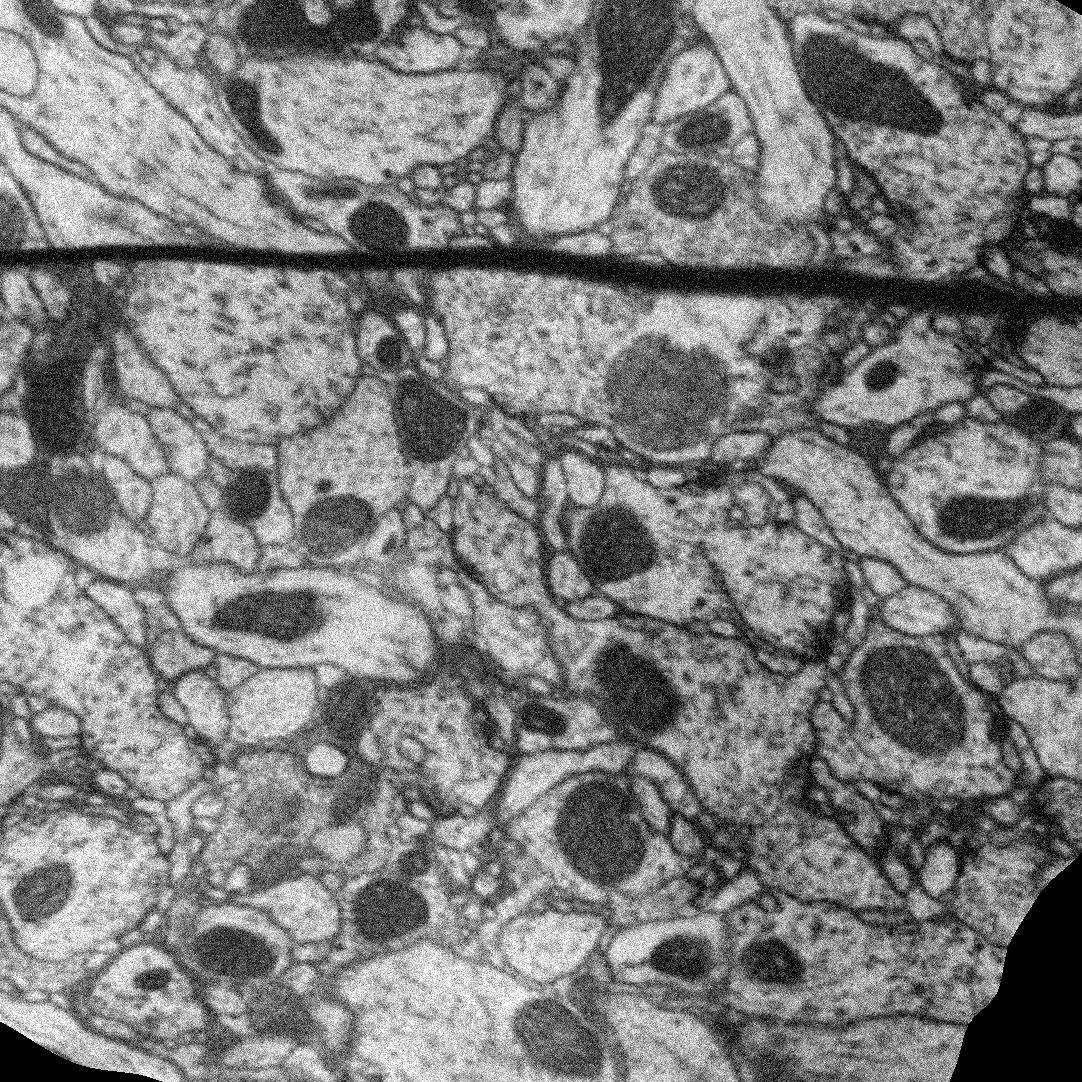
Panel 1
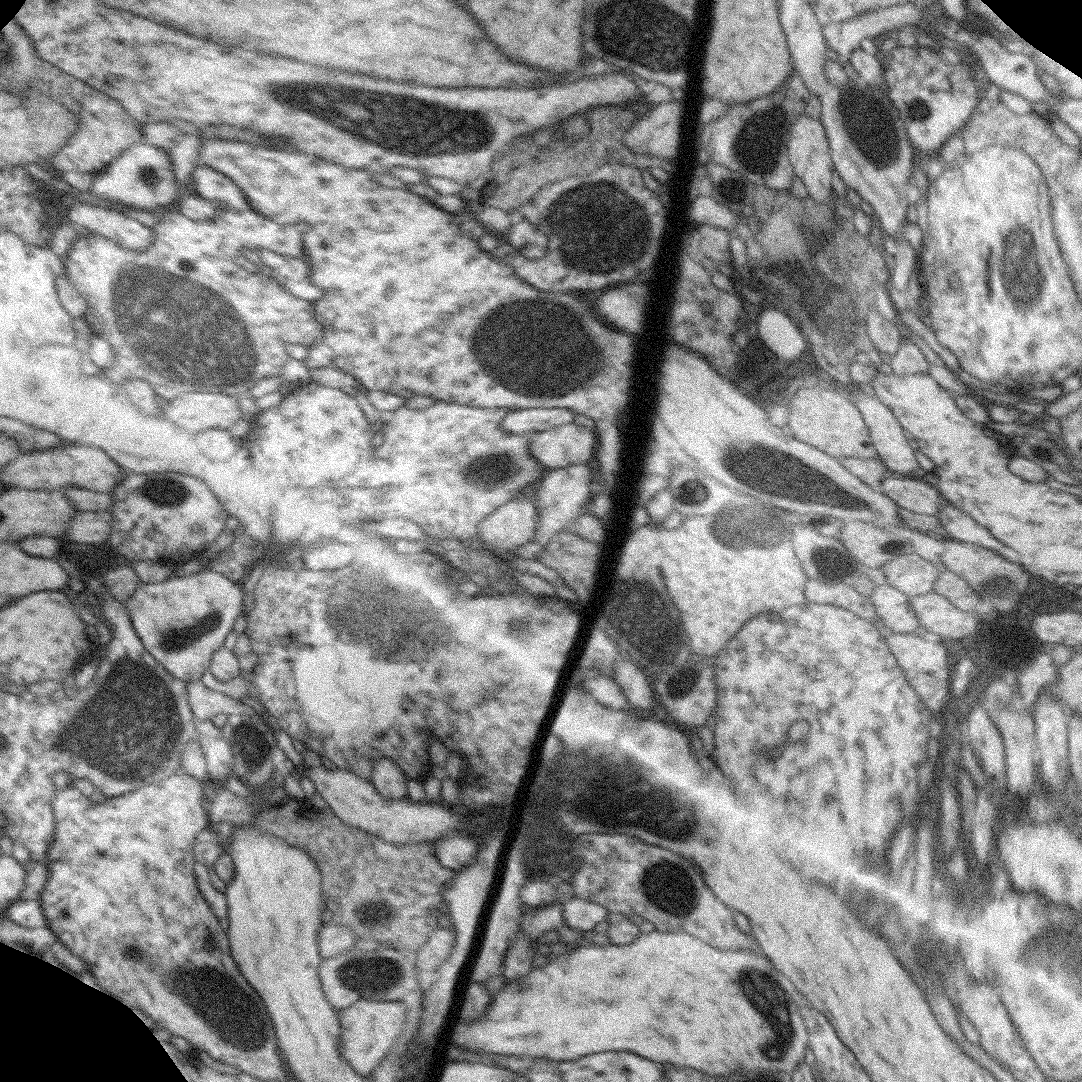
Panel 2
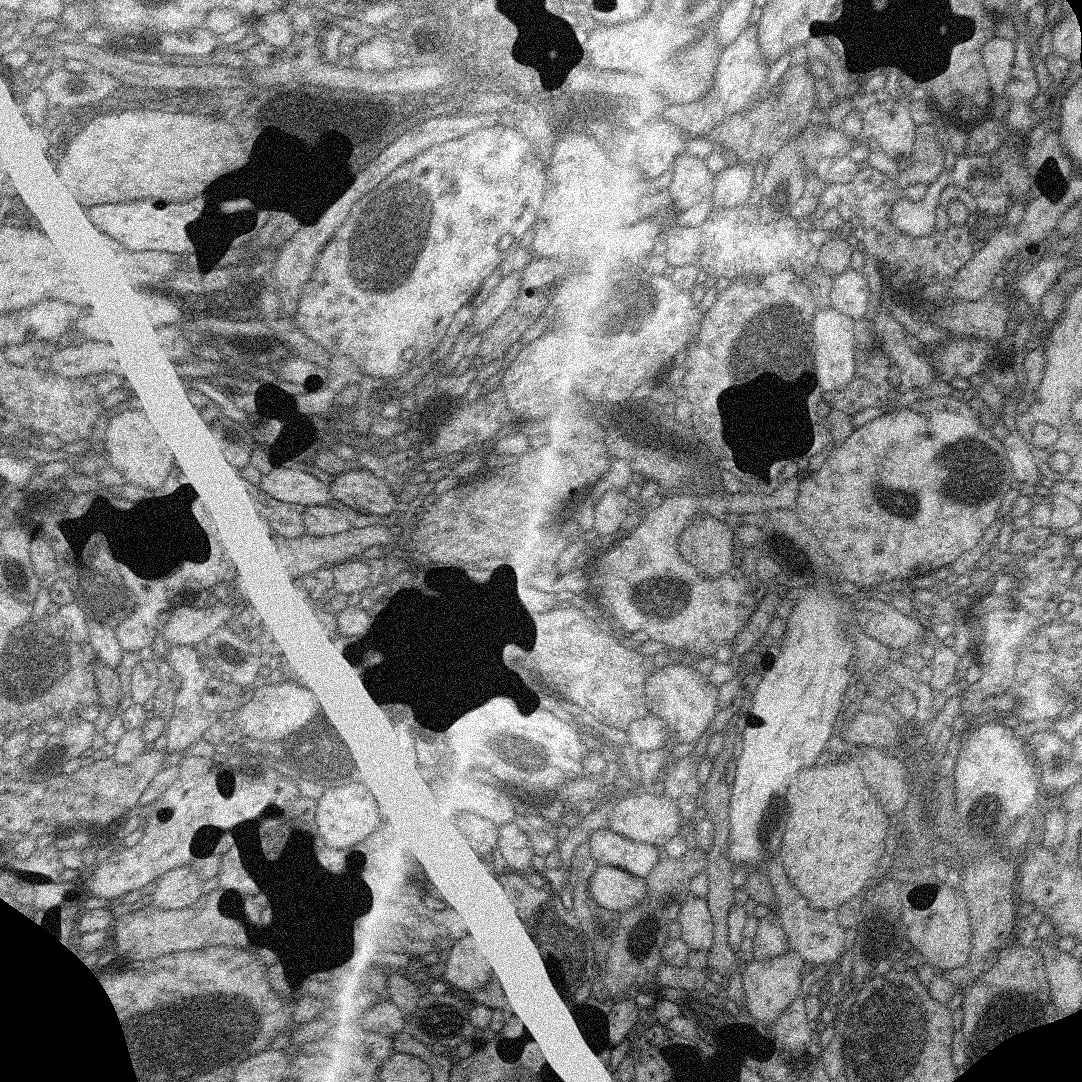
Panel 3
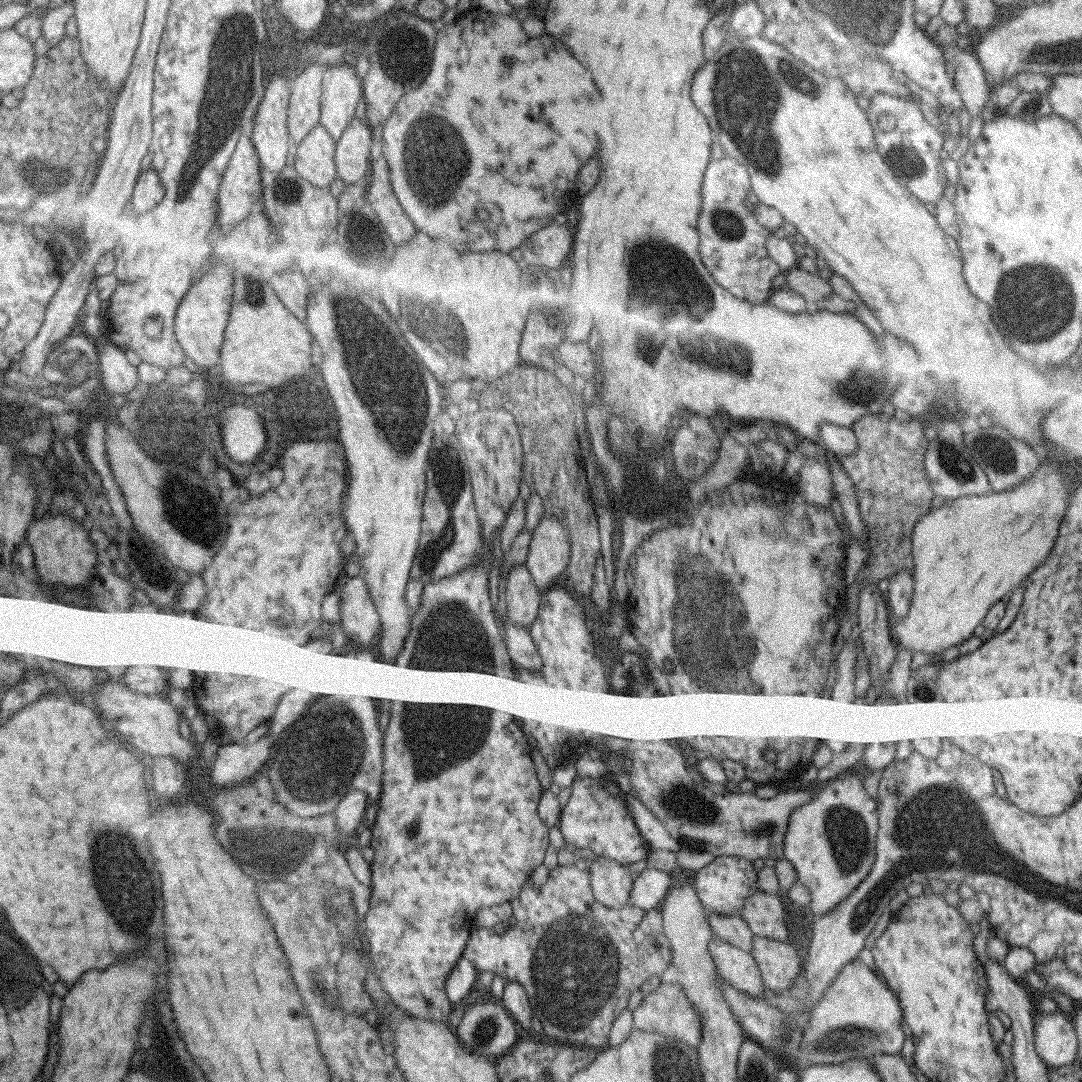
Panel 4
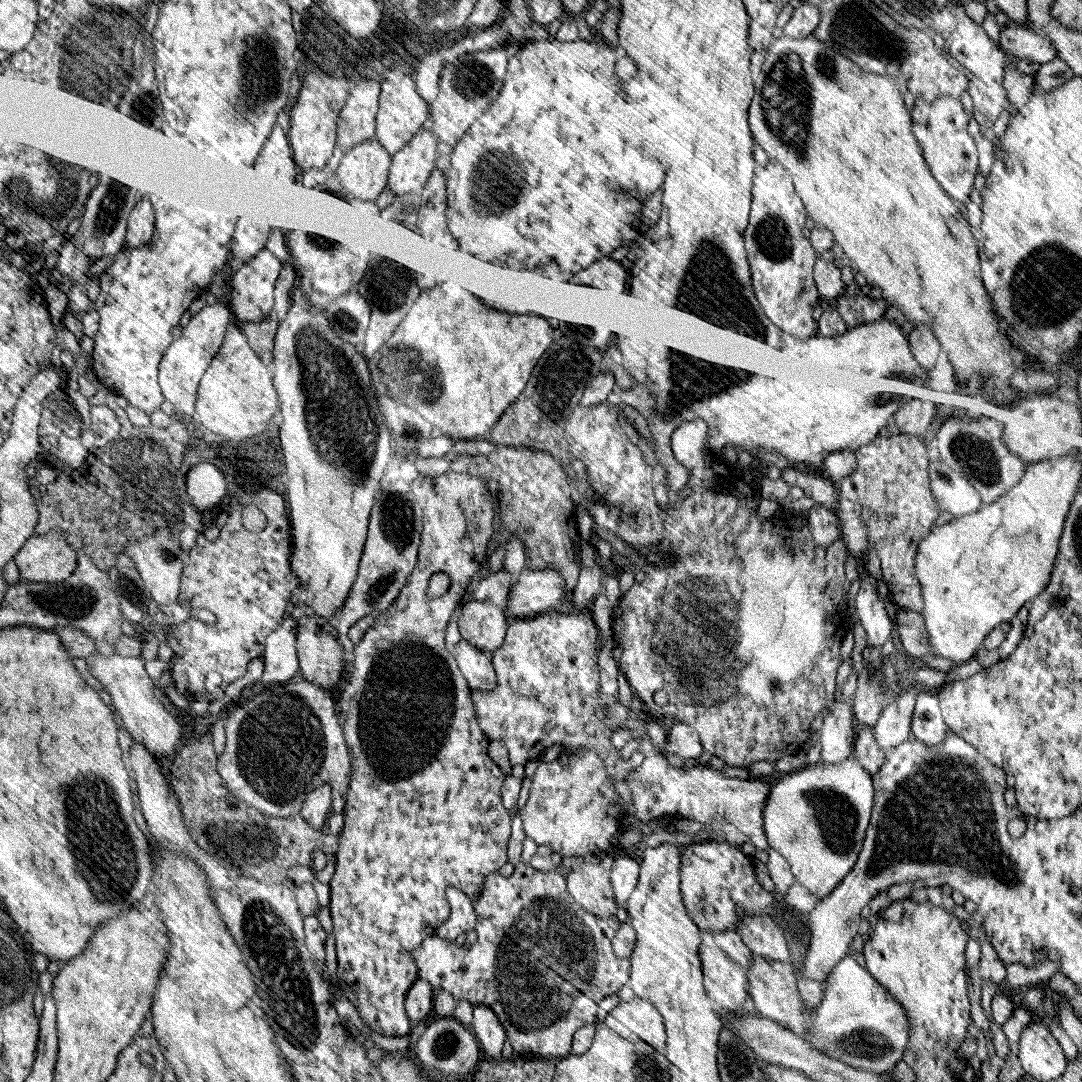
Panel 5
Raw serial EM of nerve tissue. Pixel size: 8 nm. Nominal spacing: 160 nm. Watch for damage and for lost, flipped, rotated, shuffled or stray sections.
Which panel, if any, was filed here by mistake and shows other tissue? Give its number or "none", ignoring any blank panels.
3

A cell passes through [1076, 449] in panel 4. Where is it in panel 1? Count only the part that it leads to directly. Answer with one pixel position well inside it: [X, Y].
[695, 78]

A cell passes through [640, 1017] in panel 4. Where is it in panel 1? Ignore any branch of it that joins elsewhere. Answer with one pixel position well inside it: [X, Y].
[1054, 656]

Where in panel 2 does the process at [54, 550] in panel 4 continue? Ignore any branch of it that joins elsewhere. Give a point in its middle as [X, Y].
[807, 146]

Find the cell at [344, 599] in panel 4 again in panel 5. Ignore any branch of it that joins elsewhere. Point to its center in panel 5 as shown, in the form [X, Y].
[320, 657]

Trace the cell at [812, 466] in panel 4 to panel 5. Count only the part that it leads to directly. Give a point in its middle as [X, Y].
[823, 523]

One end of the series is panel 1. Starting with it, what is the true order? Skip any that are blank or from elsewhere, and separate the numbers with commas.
1, 2, 5, 4

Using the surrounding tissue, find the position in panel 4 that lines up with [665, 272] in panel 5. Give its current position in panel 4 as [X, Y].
[616, 237]

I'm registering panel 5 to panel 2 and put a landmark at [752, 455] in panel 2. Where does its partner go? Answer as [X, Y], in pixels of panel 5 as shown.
[341, 419]

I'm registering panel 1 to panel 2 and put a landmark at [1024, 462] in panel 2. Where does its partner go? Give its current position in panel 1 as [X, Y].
[66, 740]

